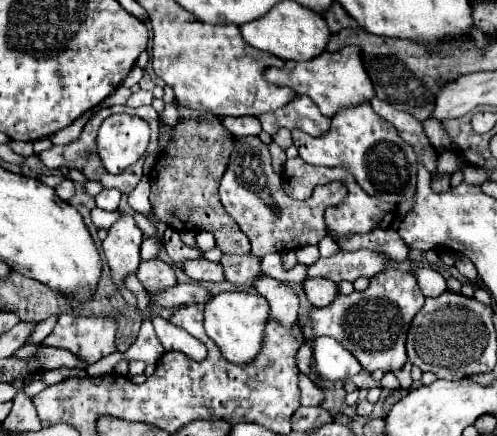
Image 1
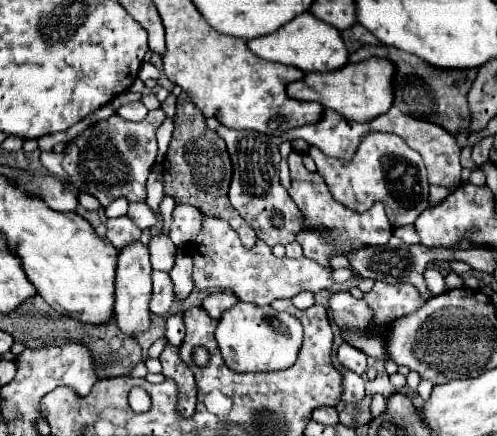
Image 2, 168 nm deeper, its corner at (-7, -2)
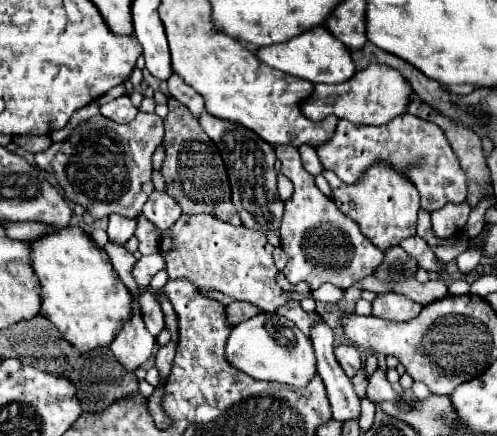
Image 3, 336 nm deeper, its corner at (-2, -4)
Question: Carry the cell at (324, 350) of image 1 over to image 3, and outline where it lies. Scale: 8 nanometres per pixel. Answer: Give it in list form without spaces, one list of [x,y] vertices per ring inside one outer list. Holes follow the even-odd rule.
[[[342,344],[342,346],[336,346],[334,352],[336,352],[338,364],[342,366],[342,370],[344,370],[350,378],[362,368],[362,354],[360,354],[360,350],[358,350],[356,346],[346,346],[346,344]]]

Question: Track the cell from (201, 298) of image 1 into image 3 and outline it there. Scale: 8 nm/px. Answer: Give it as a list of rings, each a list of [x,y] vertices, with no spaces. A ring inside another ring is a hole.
[[[232,302],[230,306],[226,306],[226,312],[228,312],[228,322],[234,322],[234,326],[246,318],[254,318],[258,316],[258,312],[264,312],[264,310],[258,310],[256,306],[248,304],[248,302]]]

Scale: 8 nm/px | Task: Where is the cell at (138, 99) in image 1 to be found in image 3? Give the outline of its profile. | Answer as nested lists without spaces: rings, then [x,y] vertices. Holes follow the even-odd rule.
[[[120,96],[120,98],[100,106],[100,114],[118,122],[118,124],[126,124],[126,122],[134,120],[134,116],[138,114],[138,108],[130,102],[128,96]]]

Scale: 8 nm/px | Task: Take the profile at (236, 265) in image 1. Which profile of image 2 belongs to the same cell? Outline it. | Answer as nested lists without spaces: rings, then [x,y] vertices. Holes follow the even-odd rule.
[[[205,216],[203,230],[195,242],[185,246],[185,252],[193,256],[195,270],[193,280],[195,288],[215,288],[215,290],[231,290],[239,300],[255,302],[255,304],[271,304],[275,298],[291,298],[303,290],[319,292],[333,286],[333,268],[323,268],[301,256],[299,260],[291,260],[287,256],[277,258],[273,256],[271,248],[257,240],[251,250],[245,250],[235,230],[225,222],[213,216]]]

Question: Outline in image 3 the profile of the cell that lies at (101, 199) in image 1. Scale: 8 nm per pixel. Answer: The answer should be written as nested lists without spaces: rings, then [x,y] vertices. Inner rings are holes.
[[[112,214],[110,220],[108,220],[108,230],[106,232],[108,232],[110,242],[126,244],[134,236],[136,226],[138,226],[138,220],[136,218],[122,218],[122,216]]]

